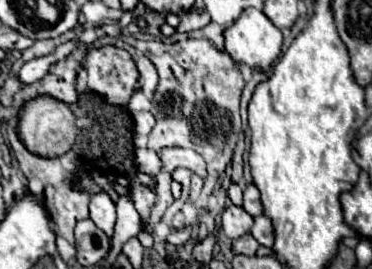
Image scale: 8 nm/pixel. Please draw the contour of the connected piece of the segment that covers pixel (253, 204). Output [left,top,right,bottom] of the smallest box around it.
[243,184,263,216]

